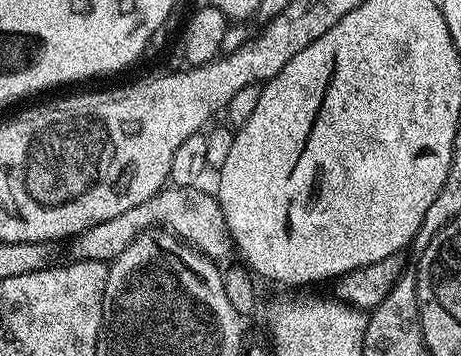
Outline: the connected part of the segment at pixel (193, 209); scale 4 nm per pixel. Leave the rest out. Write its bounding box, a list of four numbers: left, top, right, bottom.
[70,186,232,262]

